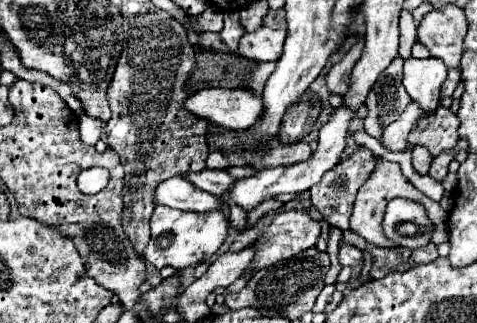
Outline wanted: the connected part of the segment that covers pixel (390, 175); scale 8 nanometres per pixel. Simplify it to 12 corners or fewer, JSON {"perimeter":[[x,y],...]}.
{"perimeter":[[374,155],[374,171],[356,193],[350,229],[378,247],[384,207],[394,197],[418,201],[434,227],[448,213]]}

